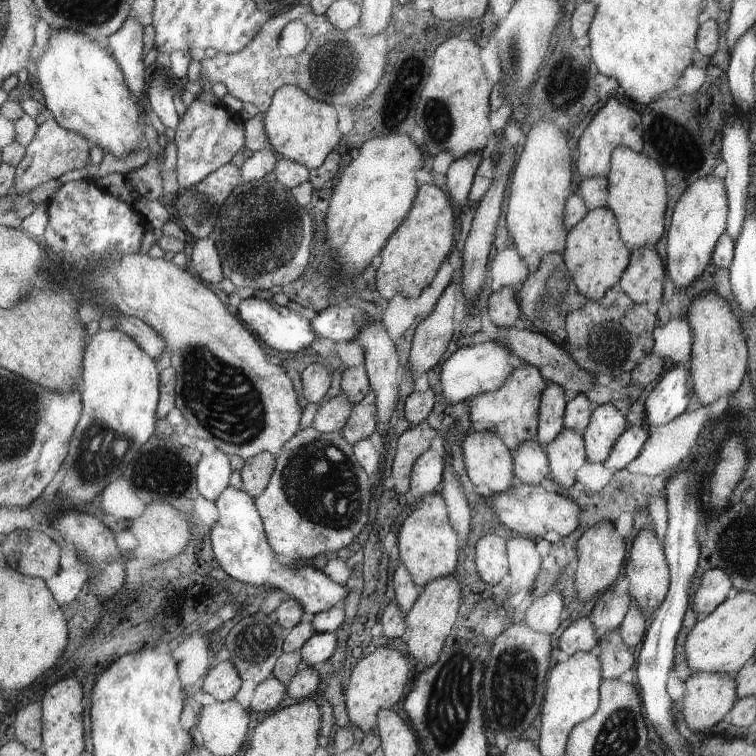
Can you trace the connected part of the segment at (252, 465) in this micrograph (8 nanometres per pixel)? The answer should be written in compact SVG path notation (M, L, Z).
M263 452L255 456L253 460L247 460L241 474L243 474L243 490L249 492L253 498L263 496L267 492L269 482L273 480L273 474L277 470L277 456L271 452Z

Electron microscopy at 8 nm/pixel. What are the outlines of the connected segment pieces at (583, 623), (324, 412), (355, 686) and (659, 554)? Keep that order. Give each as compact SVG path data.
M589 618L575 620L559 638L561 650L571 658L575 652L597 652L597 636L595 636L595 626L591 624Z
M339 394L337 398L317 408L317 414L313 418L313 428L317 428L323 434L341 432L347 426L349 418L353 416L353 408L355 404L349 400L349 396Z
M377 648L375 654L371 656L361 656L359 664L351 670L349 678L349 688L347 688L347 710L349 710L349 720L359 726L365 734L371 732L373 728L379 726L379 714L385 708L395 708L401 698L407 698L407 686L409 686L409 674L411 674L411 664L409 660L393 648Z
M641 530L635 536L635 540L629 548L629 556L627 556L623 574L629 580L627 596L631 598L631 602L635 606L639 606L645 620L649 620L651 614L657 612L657 608L661 608L661 604L665 604L667 584L669 584L669 572L667 572L667 564L665 564L665 558L663 558L663 548L661 548L661 544L657 542L657 538L651 530Z

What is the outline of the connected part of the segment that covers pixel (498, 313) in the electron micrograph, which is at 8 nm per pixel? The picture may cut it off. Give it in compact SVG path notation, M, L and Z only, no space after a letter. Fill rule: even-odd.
M511 286L505 290L495 290L489 298L489 314L495 328L515 328L521 320L521 302Z

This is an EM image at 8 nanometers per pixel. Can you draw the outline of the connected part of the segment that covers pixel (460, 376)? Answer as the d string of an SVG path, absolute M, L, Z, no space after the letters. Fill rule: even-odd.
M485 342L479 346L471 344L467 348L459 348L441 368L441 394L453 404L461 404L465 400L473 400L481 394L501 390L515 370L509 364L509 356L511 356L509 352L511 350L507 346L495 344L495 342Z

